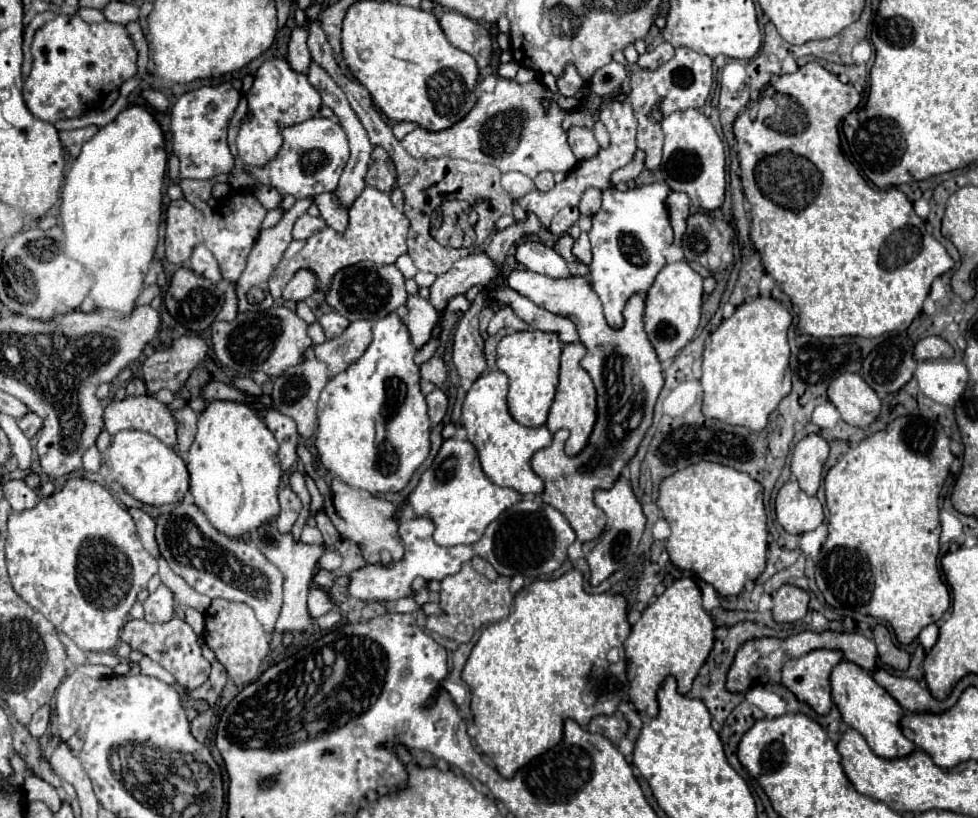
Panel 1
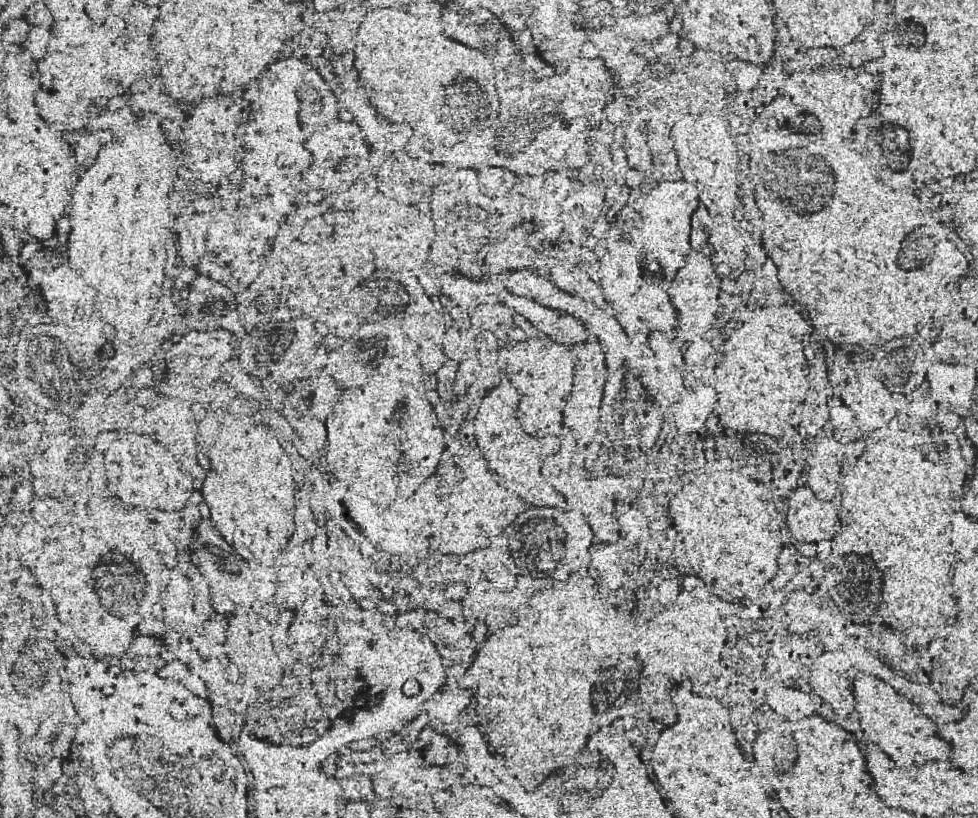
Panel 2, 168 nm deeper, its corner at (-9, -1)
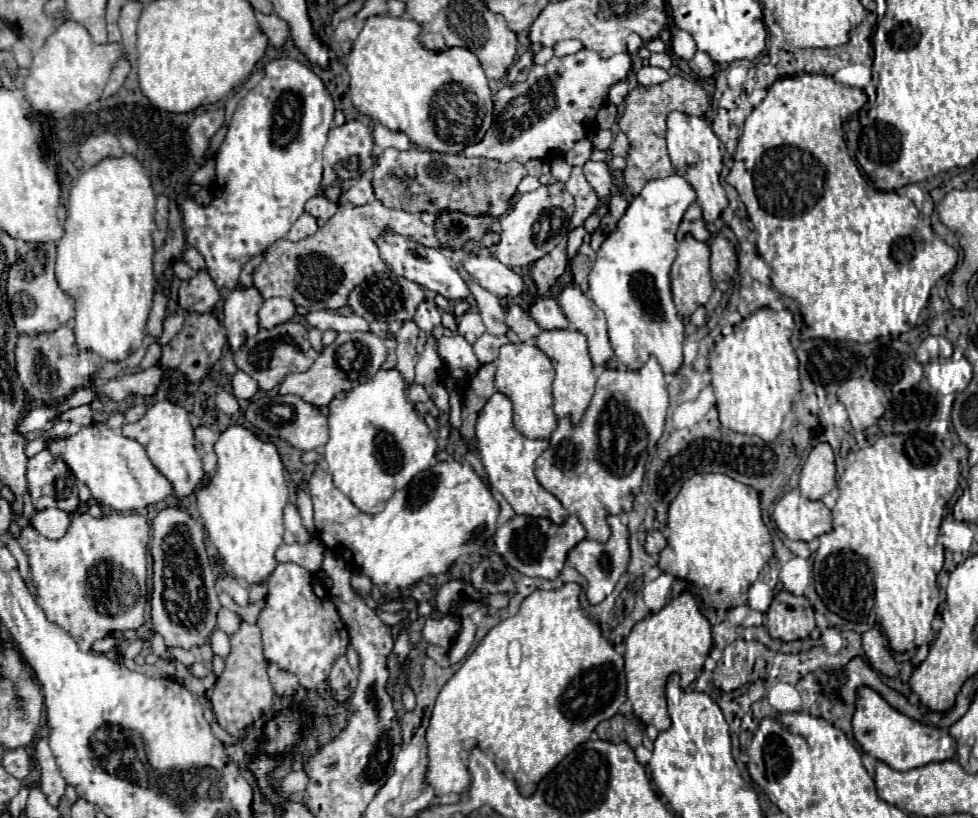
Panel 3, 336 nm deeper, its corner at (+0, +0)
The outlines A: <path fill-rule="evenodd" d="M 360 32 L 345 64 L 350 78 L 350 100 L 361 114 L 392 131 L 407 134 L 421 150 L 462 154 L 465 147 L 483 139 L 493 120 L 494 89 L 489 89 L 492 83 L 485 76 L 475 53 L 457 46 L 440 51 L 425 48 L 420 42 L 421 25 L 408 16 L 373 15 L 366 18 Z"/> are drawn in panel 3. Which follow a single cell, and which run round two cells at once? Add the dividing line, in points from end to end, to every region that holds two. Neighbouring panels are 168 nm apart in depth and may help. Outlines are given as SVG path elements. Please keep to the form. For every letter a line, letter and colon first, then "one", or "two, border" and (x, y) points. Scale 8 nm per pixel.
A: one

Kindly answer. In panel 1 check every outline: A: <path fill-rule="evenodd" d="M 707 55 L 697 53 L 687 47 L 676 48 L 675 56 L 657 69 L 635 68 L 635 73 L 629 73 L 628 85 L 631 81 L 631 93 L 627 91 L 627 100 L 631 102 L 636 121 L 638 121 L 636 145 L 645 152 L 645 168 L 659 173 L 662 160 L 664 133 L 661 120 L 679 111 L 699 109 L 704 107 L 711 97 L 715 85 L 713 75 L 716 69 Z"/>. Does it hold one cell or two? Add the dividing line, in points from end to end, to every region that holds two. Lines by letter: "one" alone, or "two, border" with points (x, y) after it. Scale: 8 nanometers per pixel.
A: one

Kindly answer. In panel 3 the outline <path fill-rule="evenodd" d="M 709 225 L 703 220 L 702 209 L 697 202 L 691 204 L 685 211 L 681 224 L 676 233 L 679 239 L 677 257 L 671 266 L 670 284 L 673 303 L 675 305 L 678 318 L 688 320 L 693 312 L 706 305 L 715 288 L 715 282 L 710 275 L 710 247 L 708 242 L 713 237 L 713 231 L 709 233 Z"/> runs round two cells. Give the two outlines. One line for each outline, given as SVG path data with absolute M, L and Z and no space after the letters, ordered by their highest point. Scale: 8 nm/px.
M694 202L685 211L676 236L678 239L682 239L686 235L691 235L701 242L709 242L713 237L713 231L709 233L707 229L710 229L710 227L703 220L702 209L697 202Z
M691 235L679 239L677 257L670 270L670 284L678 318L688 320L698 307L707 304L715 288L715 282L711 280L710 275L710 247L708 242L701 242Z

